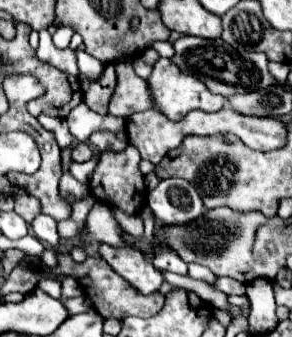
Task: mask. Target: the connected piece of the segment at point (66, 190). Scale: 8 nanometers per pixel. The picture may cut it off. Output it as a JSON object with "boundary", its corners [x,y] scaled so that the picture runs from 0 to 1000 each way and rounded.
{"boundary":[[[216,516],[209,522],[209,546],[202,546],[202,570],[209,570],[209,588],[236,605],[264,599],[271,588],[291,588],[305,576],[305,558],[277,540],[264,540],[243,516]]]}

